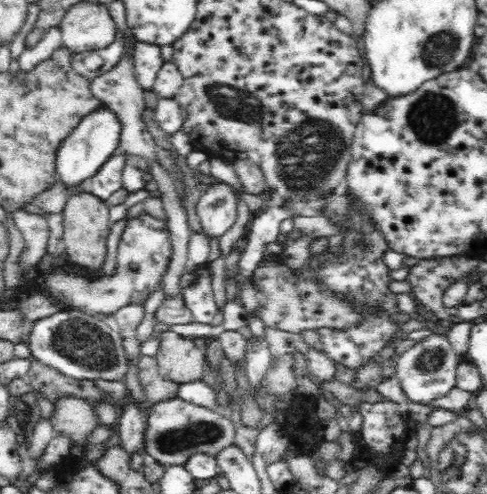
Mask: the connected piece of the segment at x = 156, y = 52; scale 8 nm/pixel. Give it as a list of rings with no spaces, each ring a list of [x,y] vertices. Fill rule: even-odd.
[[[137,41],[134,44],[134,72],[144,90],[152,90],[159,68],[164,64],[161,46],[153,42]]]

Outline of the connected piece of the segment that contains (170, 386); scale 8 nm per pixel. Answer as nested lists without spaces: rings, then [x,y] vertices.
[[[140,355],[135,368],[138,368],[141,388],[148,390],[149,406],[177,398],[179,385],[176,382],[165,380],[160,375],[155,356]]]

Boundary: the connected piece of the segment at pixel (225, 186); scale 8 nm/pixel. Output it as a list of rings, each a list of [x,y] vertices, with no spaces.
[[[214,179],[214,184],[209,184],[200,196],[196,214],[208,238],[219,238],[235,223],[238,193],[230,183]]]

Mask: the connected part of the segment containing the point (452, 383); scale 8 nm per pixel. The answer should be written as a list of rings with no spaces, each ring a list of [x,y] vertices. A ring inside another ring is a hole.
[[[434,332],[422,342],[416,342],[412,348],[396,359],[395,378],[408,395],[410,402],[434,404],[438,398],[442,398],[457,387],[457,369],[460,358],[454,353],[448,338],[442,333]]]

